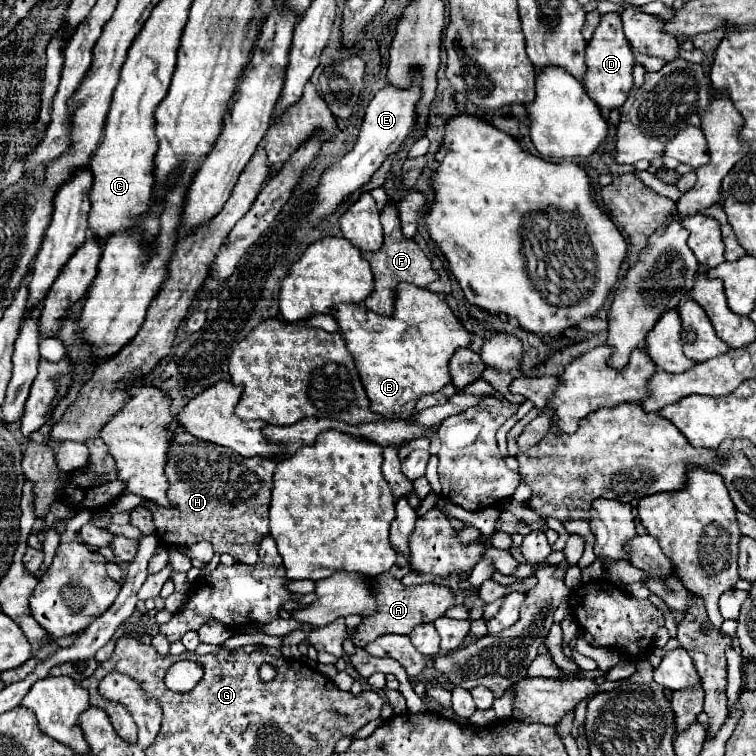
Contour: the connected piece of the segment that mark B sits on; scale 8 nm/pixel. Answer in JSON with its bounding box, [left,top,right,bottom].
[332,282,470,418]

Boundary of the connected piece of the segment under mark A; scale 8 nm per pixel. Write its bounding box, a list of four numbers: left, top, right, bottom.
[354,574,454,646]

